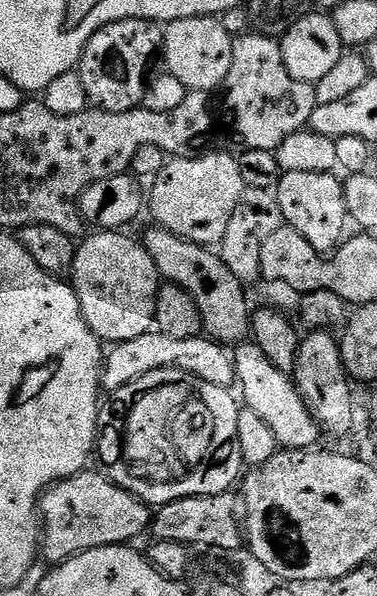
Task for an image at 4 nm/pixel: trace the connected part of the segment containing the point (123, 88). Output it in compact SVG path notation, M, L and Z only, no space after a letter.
M125 19L110 23L93 35L82 51L82 61L76 70L84 81L90 103L97 110L131 111L133 107L142 106L150 66L162 50L162 32L163 28L151 20Z

